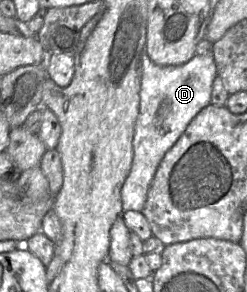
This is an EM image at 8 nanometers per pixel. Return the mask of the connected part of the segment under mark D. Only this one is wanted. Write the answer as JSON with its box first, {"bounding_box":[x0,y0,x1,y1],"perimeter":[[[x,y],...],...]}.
{"bounding_box":[121,46,217,213],"perimeter":[[[145,46],[141,54],[140,103],[133,137],[133,160],[121,188],[123,213],[143,210],[150,184],[164,155],[194,117],[212,104],[212,87],[217,75],[213,55],[196,54],[185,64],[160,66],[150,60]]]}

